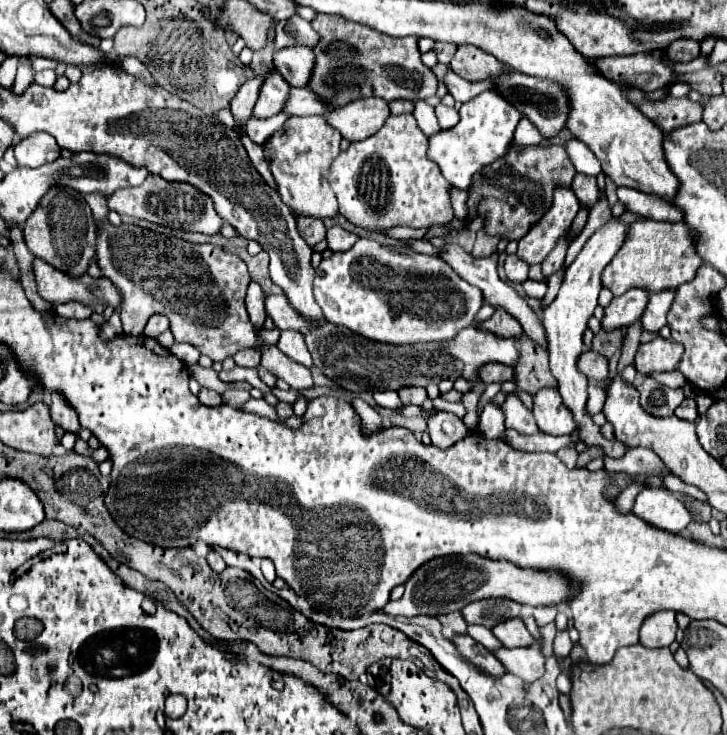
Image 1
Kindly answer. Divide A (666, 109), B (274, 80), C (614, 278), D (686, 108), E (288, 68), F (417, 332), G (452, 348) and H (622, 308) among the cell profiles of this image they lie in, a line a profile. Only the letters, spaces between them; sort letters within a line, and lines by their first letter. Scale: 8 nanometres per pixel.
A D
B
C
E
F
G
H

